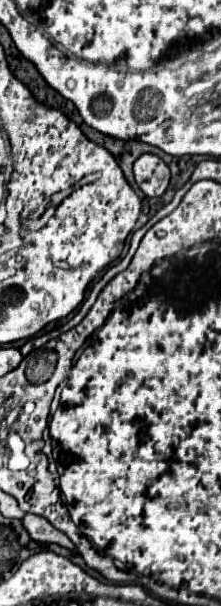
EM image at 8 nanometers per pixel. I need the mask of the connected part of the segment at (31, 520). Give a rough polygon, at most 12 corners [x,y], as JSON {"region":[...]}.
{"region":[[26,514],[22,524],[32,540],[74,550],[66,534],[46,518]]}

